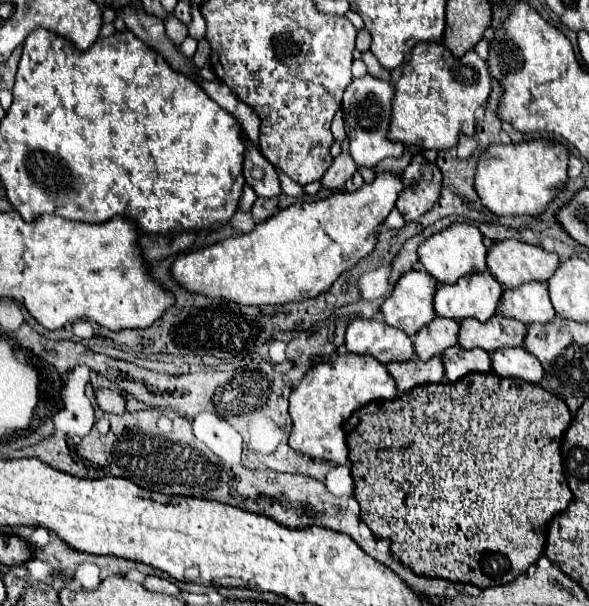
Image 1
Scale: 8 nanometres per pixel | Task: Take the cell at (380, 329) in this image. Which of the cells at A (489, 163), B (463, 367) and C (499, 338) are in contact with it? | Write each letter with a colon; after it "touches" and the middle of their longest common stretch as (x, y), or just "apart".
A: apart
B: apart
C: apart

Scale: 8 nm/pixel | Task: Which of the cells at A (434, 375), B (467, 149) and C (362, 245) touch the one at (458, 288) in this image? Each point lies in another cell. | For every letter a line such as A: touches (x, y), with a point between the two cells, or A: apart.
A: apart
B: apart
C: apart

